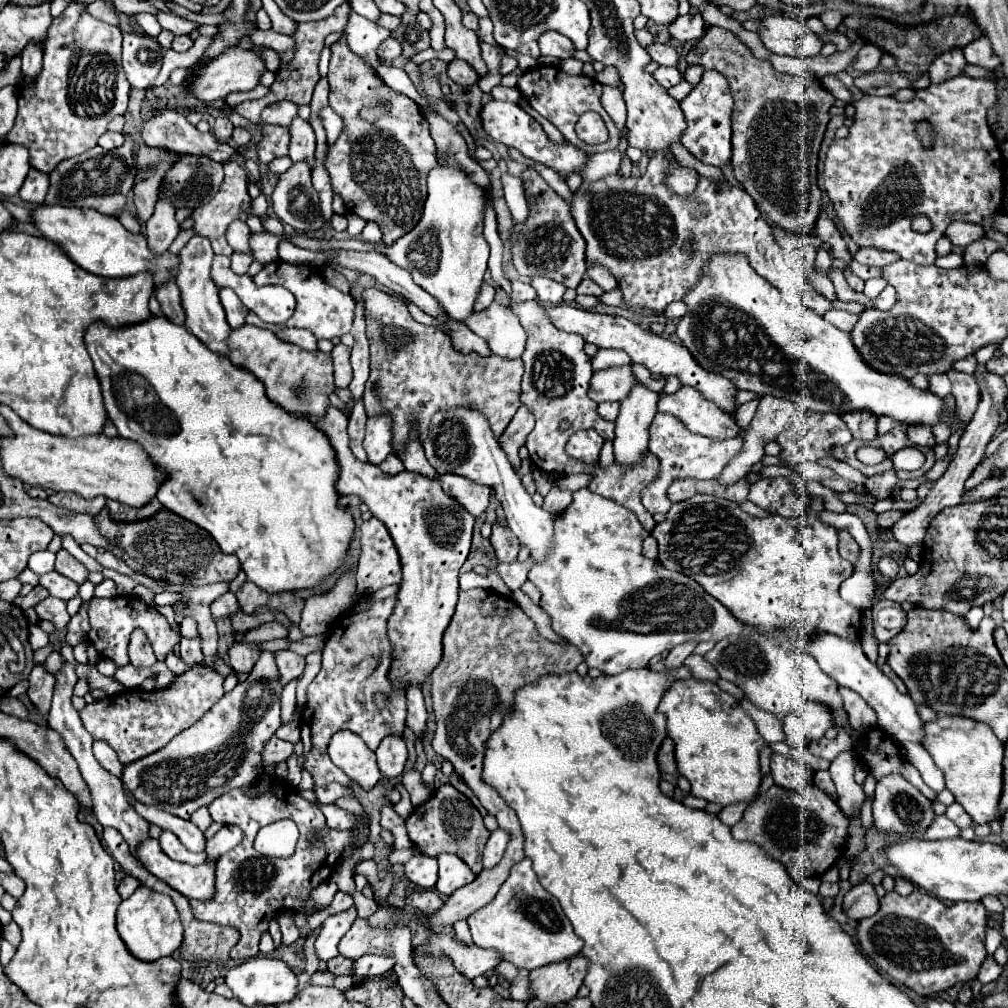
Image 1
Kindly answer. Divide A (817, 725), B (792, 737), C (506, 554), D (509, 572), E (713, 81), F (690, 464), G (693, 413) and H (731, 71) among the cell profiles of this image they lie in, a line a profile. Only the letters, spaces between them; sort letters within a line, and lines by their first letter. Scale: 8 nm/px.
A B
C
D
E
F
G
H

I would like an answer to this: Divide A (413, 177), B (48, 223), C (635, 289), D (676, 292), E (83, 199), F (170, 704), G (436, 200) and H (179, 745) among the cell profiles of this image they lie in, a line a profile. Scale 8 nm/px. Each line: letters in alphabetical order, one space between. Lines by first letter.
A
B
C D
E
F
G
H

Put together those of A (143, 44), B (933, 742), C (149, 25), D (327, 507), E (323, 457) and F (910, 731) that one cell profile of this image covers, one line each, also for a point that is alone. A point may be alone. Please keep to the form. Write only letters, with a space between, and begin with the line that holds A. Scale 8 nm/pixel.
A
B
C
D E
F

